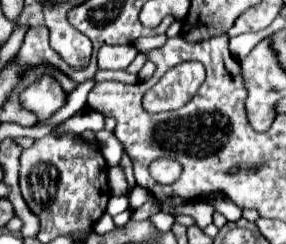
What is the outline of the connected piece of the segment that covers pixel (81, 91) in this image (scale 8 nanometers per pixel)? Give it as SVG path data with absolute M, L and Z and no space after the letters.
M89 80L89 82L83 82L83 84L79 84L73 92L71 92L71 96L69 96L69 102L61 108L61 112L57 112L51 120L41 120L41 122L37 122L35 126L55 126L55 124L61 124L61 122L65 122L67 118L71 118L77 110L81 110L81 108L85 108L85 100L87 100L87 94L89 94L89 90L95 86L95 80Z

